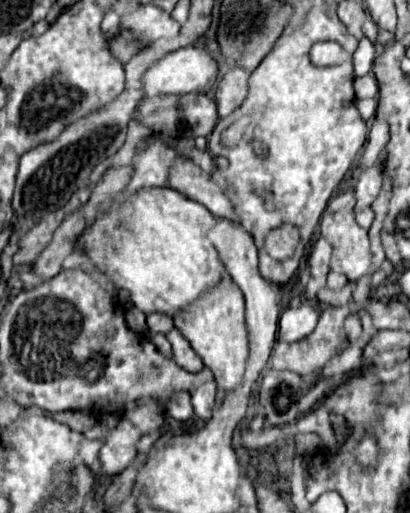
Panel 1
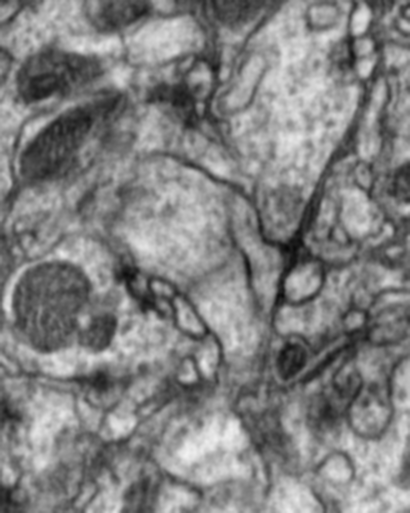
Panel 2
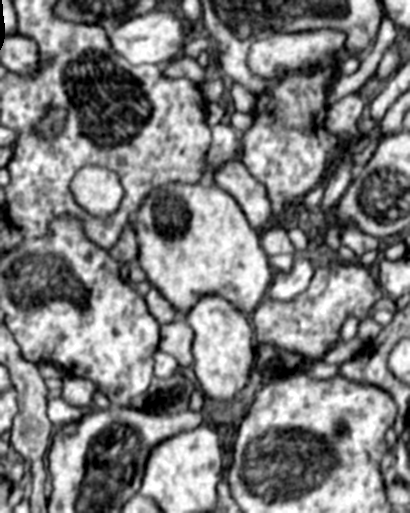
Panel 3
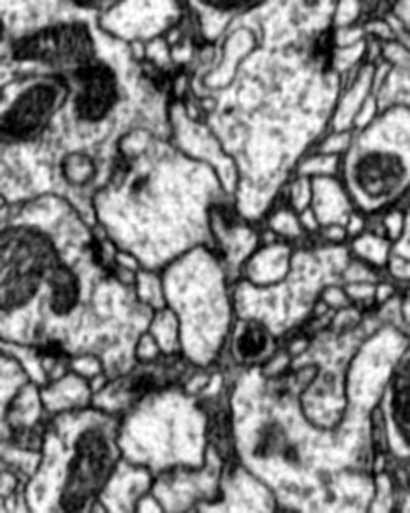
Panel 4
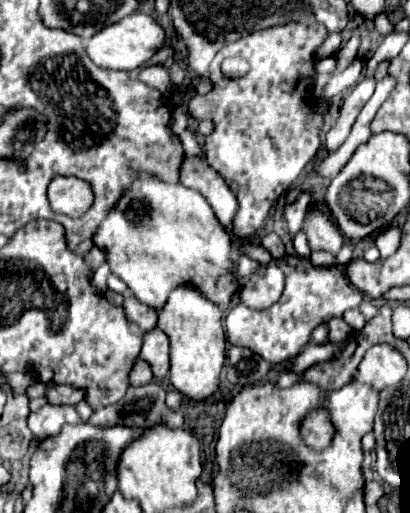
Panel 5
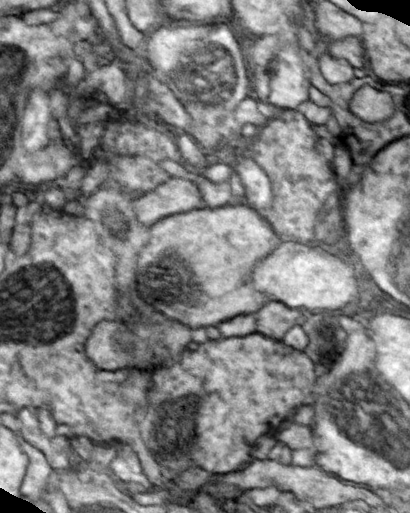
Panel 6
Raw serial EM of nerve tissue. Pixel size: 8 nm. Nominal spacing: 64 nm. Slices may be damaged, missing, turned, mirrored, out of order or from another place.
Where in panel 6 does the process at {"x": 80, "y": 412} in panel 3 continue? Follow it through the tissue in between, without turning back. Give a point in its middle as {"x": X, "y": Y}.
{"x": 301, "y": 457}

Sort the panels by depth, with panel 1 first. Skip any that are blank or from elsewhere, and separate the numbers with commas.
1, 2, 4, 5, 3, 6

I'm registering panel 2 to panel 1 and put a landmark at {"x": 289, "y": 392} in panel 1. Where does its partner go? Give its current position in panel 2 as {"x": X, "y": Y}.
{"x": 293, "y": 355}

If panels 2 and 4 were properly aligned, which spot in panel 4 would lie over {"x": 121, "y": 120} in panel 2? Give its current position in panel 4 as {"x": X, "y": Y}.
{"x": 100, "y": 90}

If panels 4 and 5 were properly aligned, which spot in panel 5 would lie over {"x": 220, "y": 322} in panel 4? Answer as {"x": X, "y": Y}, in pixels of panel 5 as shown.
{"x": 211, "y": 349}

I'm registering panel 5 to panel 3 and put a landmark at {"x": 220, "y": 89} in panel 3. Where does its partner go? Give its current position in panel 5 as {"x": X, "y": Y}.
{"x": 190, "y": 93}

